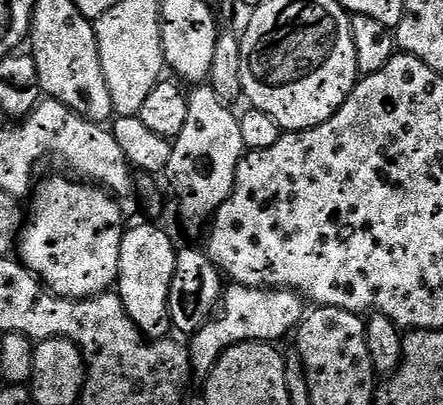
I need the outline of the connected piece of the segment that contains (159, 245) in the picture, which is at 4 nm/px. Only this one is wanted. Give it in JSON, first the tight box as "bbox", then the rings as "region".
{"bbox":[117,226,177,340],"region":[[[135,226],[124,233],[117,293],[139,331],[152,340],[166,338],[172,333],[169,288],[176,268],[177,246],[171,243],[165,231],[155,226]]]}

